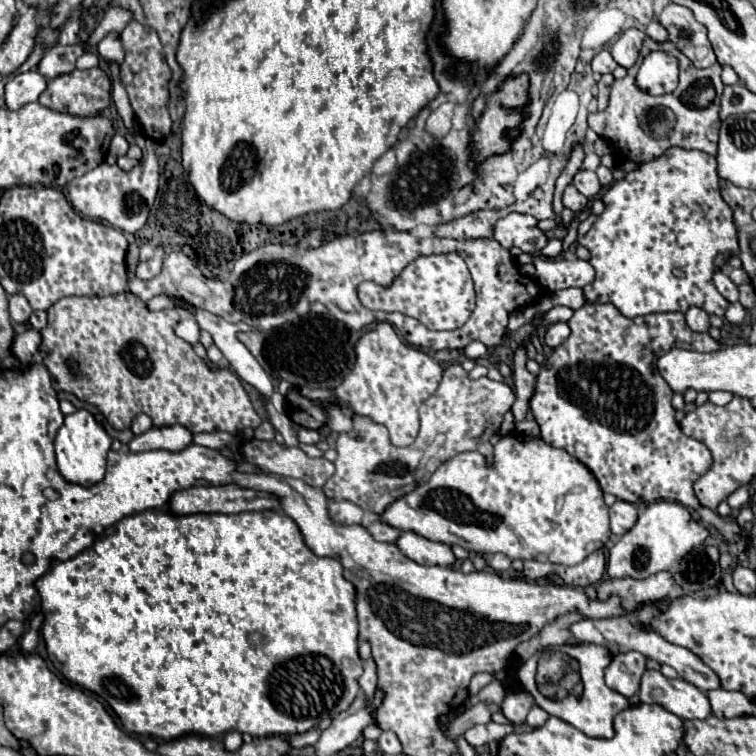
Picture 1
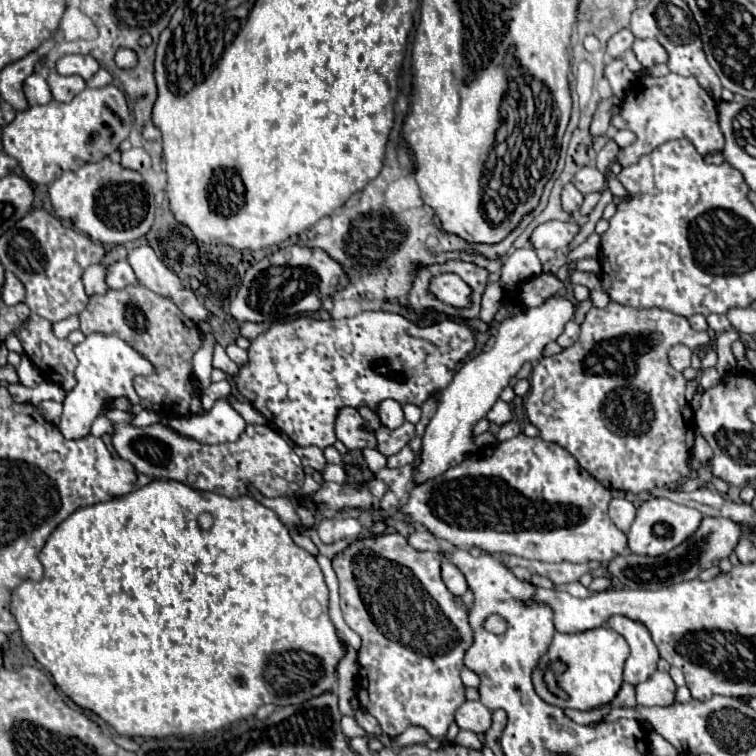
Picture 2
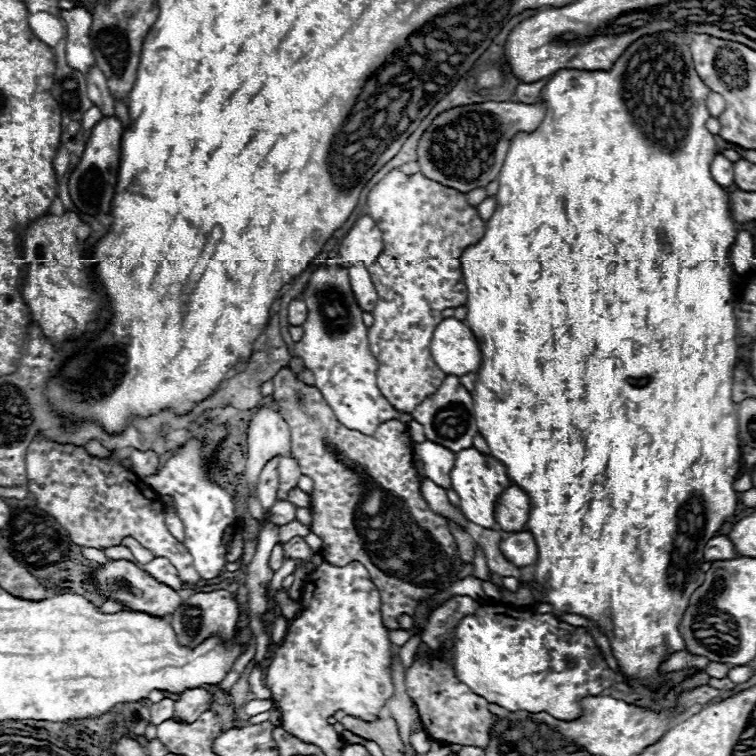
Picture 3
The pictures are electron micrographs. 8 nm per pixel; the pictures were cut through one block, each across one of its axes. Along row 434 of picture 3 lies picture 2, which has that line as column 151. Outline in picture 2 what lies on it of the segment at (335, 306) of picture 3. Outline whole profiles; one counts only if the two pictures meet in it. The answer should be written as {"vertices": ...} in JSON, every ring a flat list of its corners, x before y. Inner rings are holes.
{"vertices":[[90,334,82,344,76,344,74,352,78,358,76,368,78,384,74,386,72,392,66,394,62,420,58,424,58,430,66,440,80,440,90,434,90,426,98,418,100,404,104,404,104,400,128,398,132,404,138,404,140,400,138,394,134,392,132,380,138,374,152,374,152,364,148,364,148,360,144,360,134,348,130,348,128,344,124,344,124,340,116,336]]}

